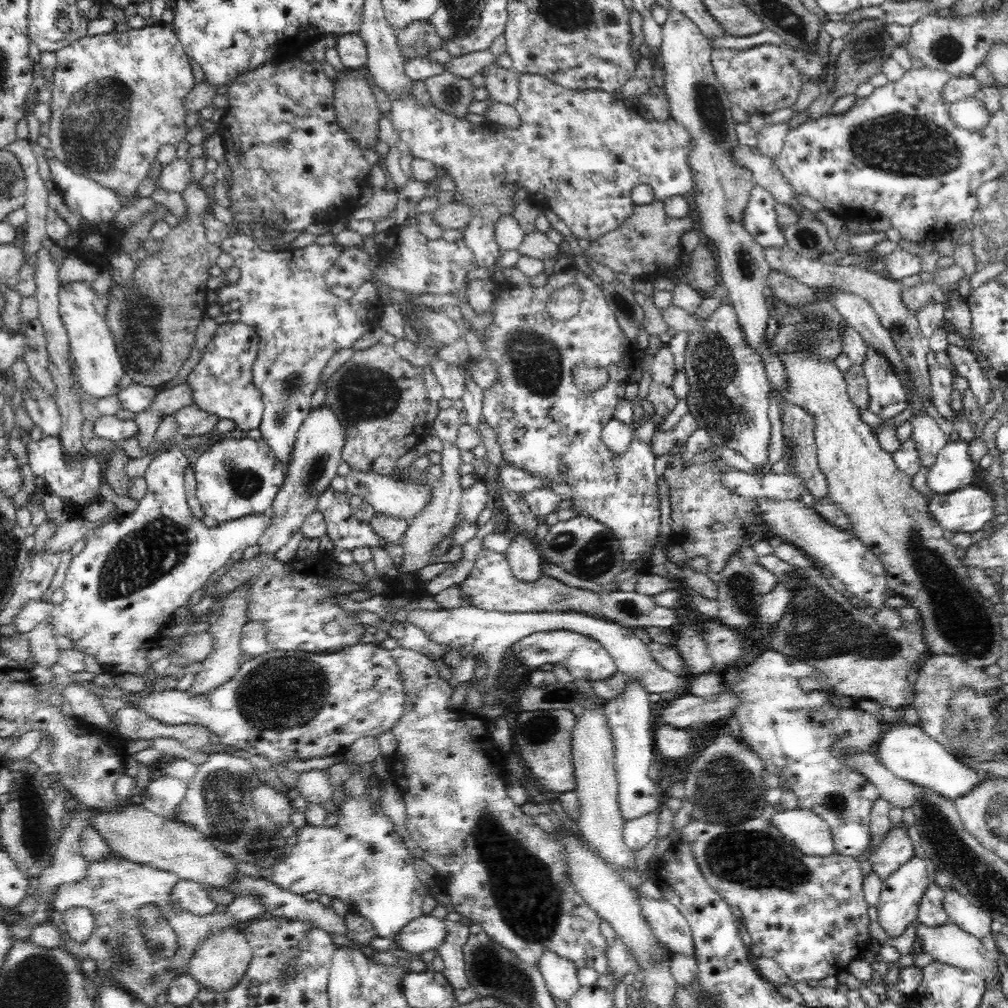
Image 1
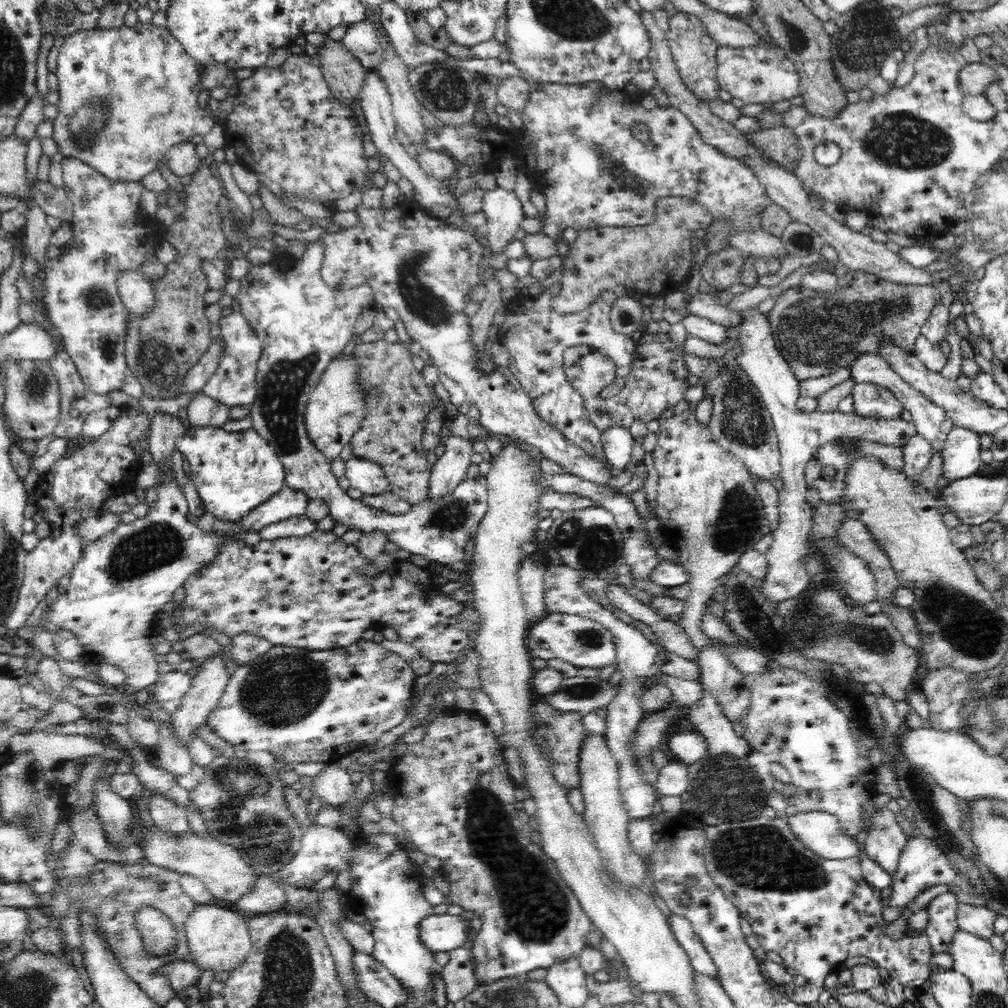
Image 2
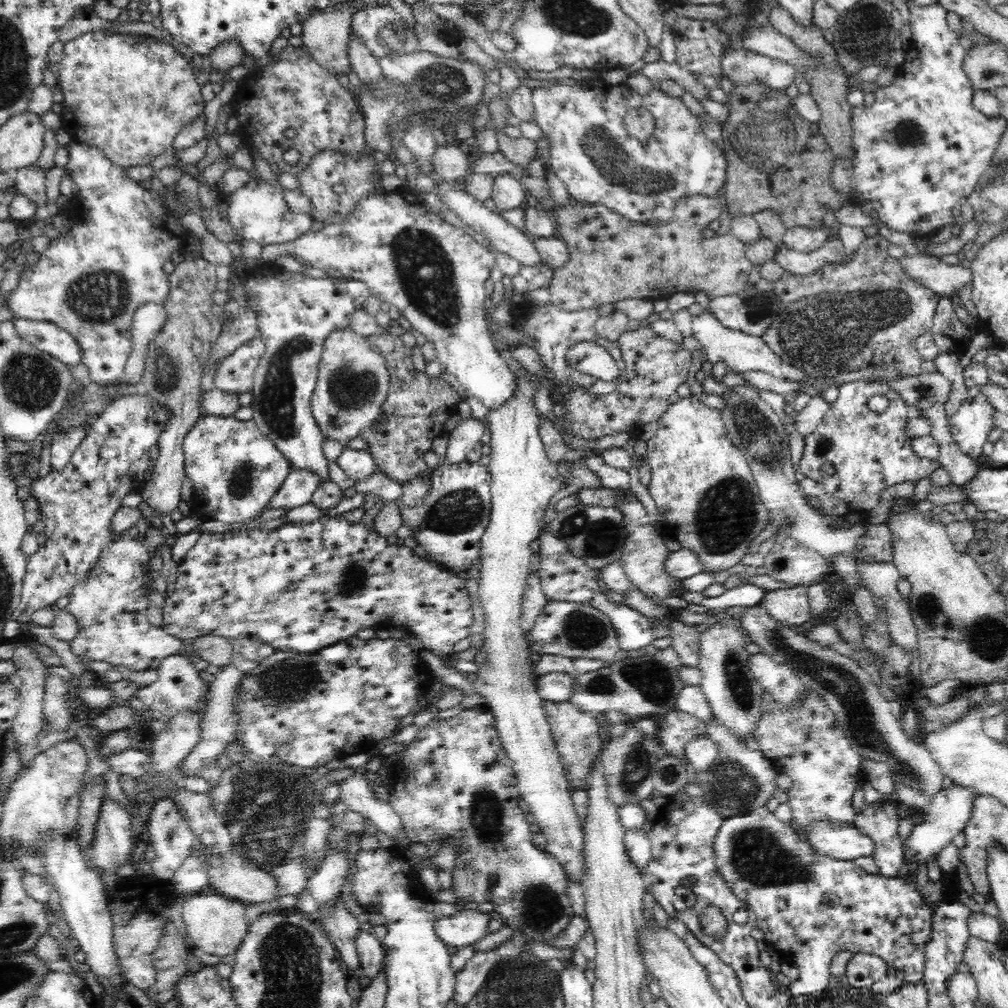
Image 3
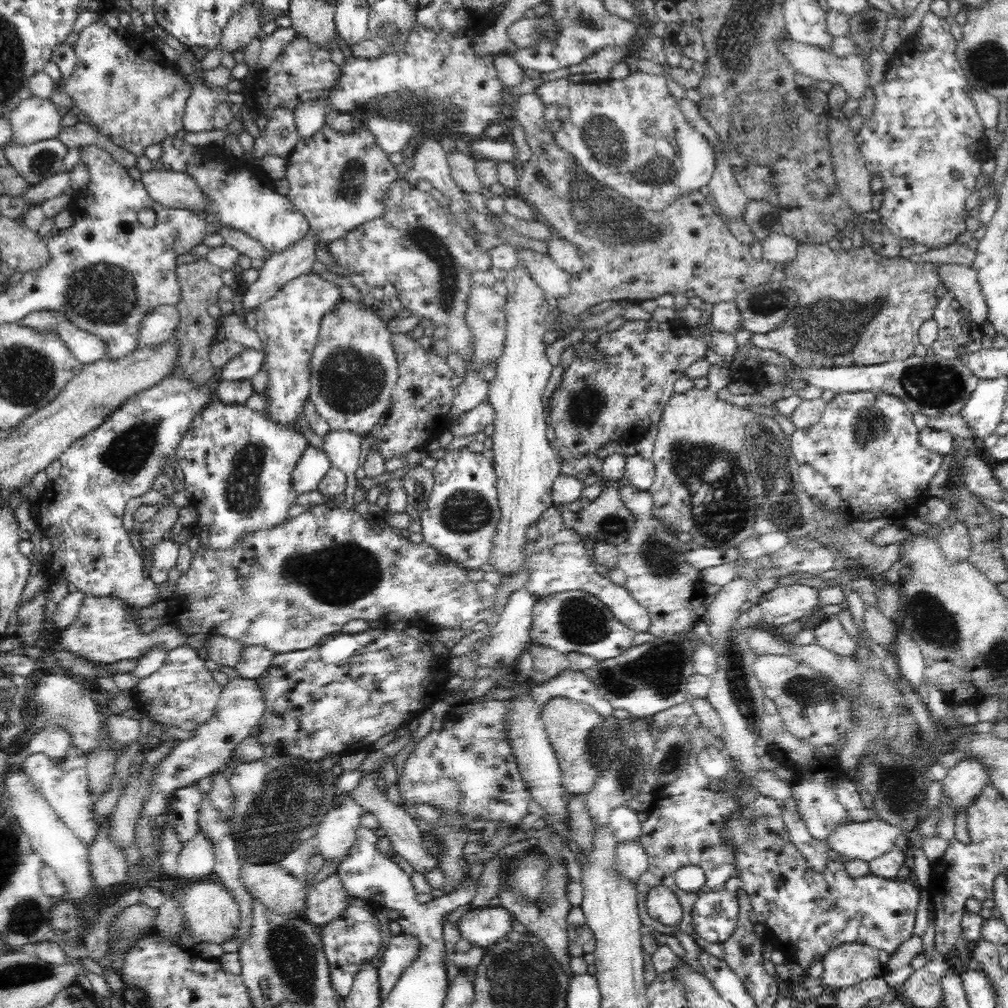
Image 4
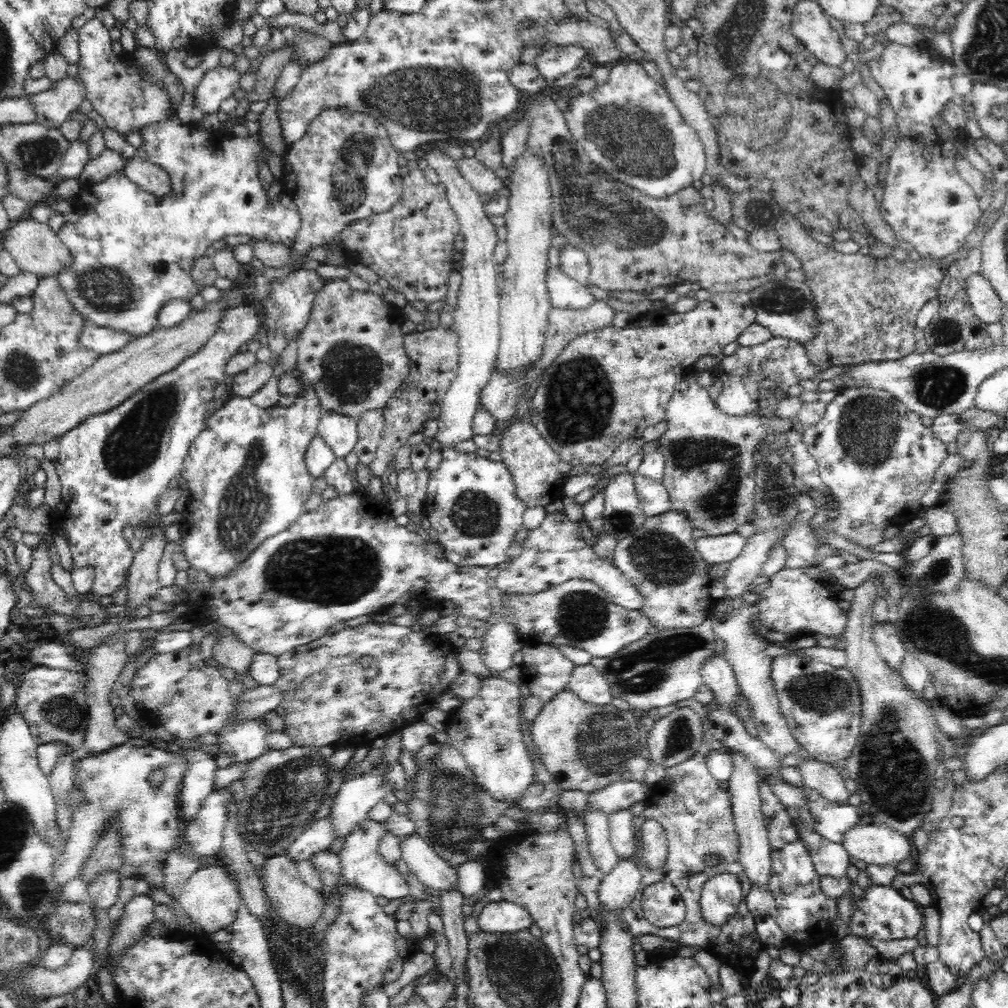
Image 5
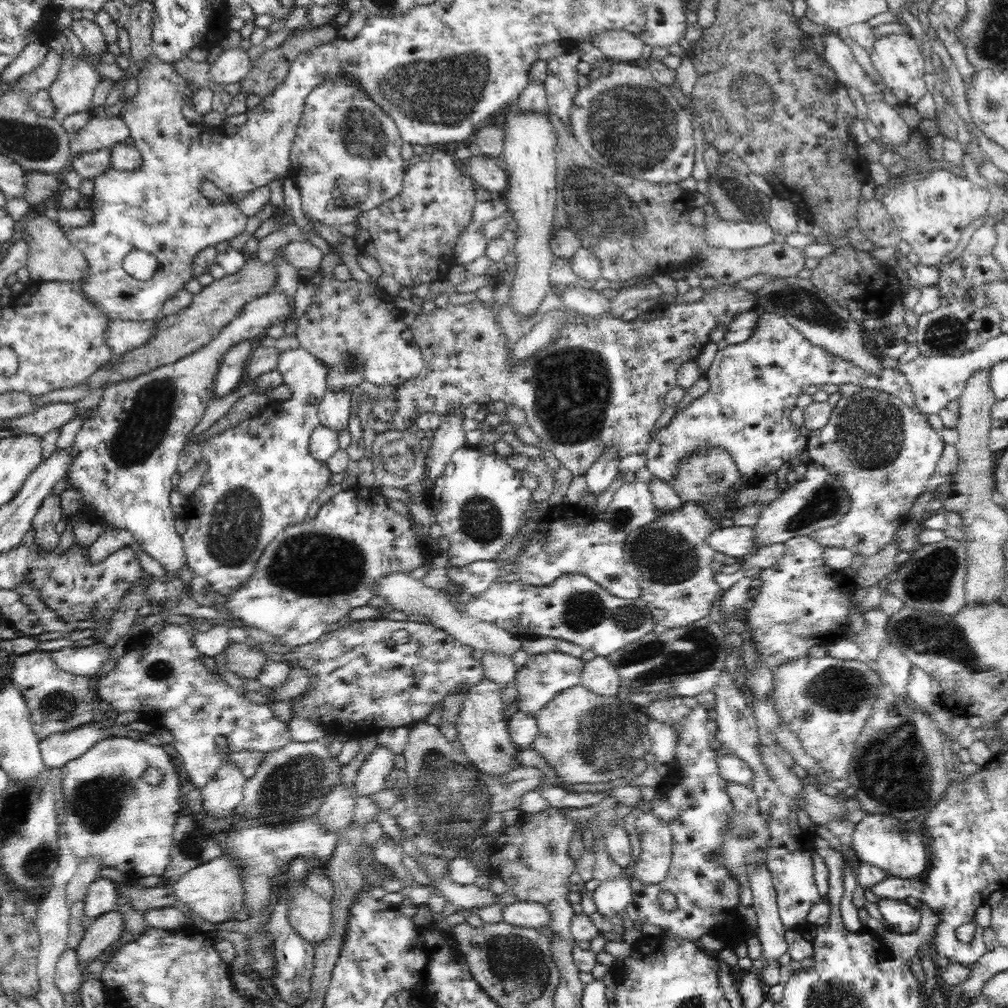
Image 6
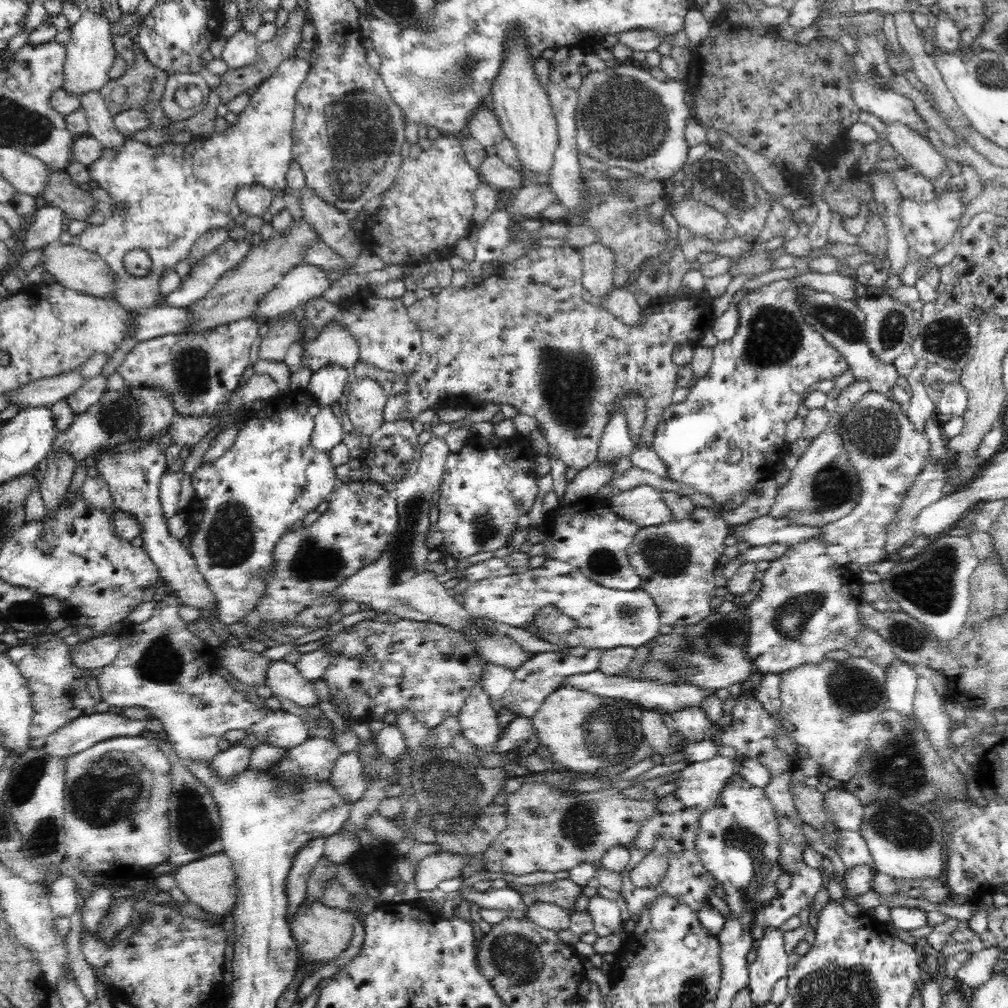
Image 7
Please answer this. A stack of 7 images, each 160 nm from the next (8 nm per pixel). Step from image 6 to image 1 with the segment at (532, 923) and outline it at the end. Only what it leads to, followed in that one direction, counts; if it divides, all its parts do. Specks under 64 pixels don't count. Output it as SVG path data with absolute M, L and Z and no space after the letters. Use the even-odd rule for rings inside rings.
M422 915L411 920L395 937L396 946L412 954L424 954L428 950L438 950L446 938L444 919Z

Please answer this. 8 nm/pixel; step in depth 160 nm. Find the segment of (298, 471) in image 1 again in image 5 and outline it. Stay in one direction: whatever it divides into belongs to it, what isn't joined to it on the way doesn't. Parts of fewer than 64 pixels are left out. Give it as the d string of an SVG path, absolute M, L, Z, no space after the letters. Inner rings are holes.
M330 278L326 280L325 286L318 292L317 298L314 299L313 307L310 311L309 319L306 323L306 328L302 330L298 341L297 362L298 371L302 371L303 378L306 378L310 386L314 387L314 394L318 397L318 404L322 407L323 412L336 411L340 415L348 415L356 420L360 415L364 415L366 411L377 410L377 408L384 408L387 400L398 390L402 381L411 372L410 357L404 348L405 335L401 332L402 319L399 314L395 312L394 302L390 299L382 299L380 296L372 293L372 291L358 291L348 286L346 280L339 278Z

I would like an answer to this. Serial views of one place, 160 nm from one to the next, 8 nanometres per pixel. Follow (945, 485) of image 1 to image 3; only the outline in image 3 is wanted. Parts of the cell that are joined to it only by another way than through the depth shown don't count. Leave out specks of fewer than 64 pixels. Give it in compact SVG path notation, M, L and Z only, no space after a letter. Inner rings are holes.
M975 392L972 393L972 398L964 400L964 403L960 405L951 418L949 430L954 442L972 459L977 459L982 454L982 446L989 441L988 434L993 428L992 418L994 418L994 412L995 408L988 404L988 399L984 397L984 393Z

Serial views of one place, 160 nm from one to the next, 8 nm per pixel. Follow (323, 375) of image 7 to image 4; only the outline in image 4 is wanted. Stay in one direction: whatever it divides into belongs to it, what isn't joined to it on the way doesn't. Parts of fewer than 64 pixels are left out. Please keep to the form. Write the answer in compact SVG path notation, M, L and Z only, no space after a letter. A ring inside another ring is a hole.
M330 429L324 436L323 449L331 460L331 466L346 473L348 484L344 490L345 501L337 503L335 507L353 507L353 495L356 491L355 472L358 468L358 458L360 458L360 446L362 446L362 435L352 431L335 431Z

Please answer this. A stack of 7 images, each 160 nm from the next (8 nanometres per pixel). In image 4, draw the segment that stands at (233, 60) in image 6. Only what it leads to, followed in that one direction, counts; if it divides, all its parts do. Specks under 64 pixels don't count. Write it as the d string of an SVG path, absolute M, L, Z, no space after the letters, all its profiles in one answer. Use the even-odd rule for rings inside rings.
M198 81L192 86L192 94L186 104L183 129L186 132L203 132L214 129L212 122L216 108L220 102L237 104L246 103L244 94L230 92L226 87L207 86L205 82Z

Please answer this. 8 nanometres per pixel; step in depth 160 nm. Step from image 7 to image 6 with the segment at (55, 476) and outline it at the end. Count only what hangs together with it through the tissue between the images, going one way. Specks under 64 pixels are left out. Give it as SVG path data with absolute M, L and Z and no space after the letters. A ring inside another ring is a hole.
M50 493L44 498L33 518L34 544L45 554L58 548L61 536L56 534L55 527L58 521L62 519L62 514L64 512L60 505L60 495Z

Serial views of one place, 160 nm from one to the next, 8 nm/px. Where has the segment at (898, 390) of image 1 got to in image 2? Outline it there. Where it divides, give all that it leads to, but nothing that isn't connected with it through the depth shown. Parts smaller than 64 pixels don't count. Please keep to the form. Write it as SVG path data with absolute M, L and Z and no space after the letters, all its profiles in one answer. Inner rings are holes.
M856 383L851 392L853 413L864 418L895 419L904 412L903 404L882 385Z

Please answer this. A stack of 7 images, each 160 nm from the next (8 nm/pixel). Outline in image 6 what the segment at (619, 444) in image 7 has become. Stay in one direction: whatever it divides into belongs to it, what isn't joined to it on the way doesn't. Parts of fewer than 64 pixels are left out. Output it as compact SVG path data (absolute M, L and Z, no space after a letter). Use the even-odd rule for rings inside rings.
M606 450L604 455L600 455L584 474L587 478L586 492L592 492L596 498L604 492L620 472L620 460L622 457L612 450Z

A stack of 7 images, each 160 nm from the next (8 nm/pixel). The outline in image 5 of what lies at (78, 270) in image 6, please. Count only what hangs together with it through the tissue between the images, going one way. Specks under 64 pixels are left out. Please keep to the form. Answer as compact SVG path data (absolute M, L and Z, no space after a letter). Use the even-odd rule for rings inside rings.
M34 219L19 220L12 223L2 236L4 248L11 254L22 272L29 272L39 277L54 277L71 264L68 247L58 238L58 233L48 223Z

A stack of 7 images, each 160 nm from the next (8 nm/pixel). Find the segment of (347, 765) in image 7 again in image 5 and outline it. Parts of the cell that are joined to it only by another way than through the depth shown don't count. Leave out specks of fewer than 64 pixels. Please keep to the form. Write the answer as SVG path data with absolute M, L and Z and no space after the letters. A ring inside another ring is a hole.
M331 816L313 821L286 850L286 855L295 863L309 861L312 856L330 848L334 842L334 824Z

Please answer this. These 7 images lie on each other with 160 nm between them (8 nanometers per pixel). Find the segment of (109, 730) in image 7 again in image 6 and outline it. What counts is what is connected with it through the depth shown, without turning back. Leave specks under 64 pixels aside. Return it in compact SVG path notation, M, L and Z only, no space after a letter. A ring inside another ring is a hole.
M88 723L72 731L50 735L39 741L43 763L51 770L60 770L69 760L88 752L105 737L106 731L98 723Z

